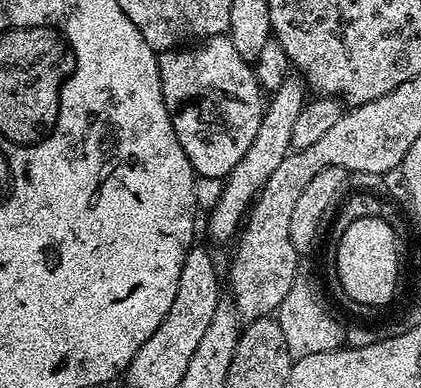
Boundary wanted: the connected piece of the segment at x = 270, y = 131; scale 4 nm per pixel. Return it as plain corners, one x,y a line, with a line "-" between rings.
289,73
286,81
282,81
282,85
271,92
264,109
262,125
258,125
258,137
254,137
250,149
246,149
246,157
242,157
242,161
238,161
238,165
234,165
234,169
226,176
218,203
207,212
208,235
214,242
228,243
232,238
232,242
237,238
260,188
266,185
270,173
274,173
274,169
278,169
278,165
282,165
282,161
286,161
293,150
294,120
304,108
304,91
306,92
306,84
303,78
299,74

